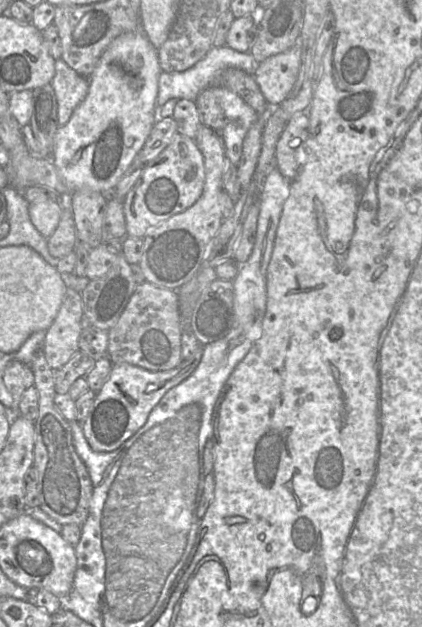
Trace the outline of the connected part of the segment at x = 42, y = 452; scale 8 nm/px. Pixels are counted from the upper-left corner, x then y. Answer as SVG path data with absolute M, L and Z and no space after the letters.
M43 351L35 354L29 367L34 375L34 387L39 395L39 412L33 421L33 467L38 474L40 507L61 525L76 524L81 527L89 515L92 481L85 463L76 452L70 424L55 405L54 371L49 367Z

